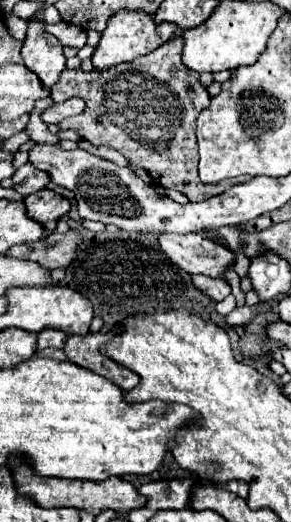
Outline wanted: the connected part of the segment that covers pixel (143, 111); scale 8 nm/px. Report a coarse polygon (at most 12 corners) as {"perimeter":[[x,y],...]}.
{"perimeter":[[175,37],[113,69],[65,69],[53,101],[81,97],[65,119],[189,201],[195,119],[209,93]]}

